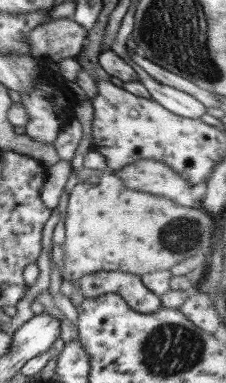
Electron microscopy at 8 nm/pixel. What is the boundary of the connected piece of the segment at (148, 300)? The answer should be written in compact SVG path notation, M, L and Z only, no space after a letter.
M94 272L78 280L78 289L84 299L113 293L139 313L151 313L161 307L159 296L149 292L138 275L122 272Z

